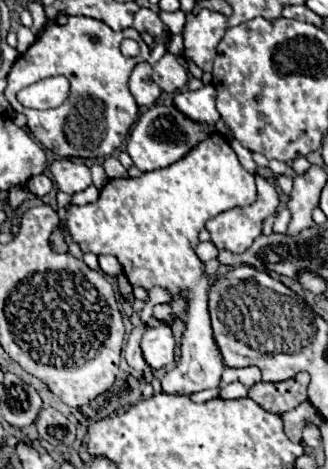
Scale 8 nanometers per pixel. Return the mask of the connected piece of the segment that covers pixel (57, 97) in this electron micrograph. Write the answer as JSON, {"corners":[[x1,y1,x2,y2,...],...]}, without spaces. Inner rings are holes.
{"corners":[[54,76,26,86,18,92,18,102,28,108,48,110,60,106,68,98,70,82,64,76]]}

